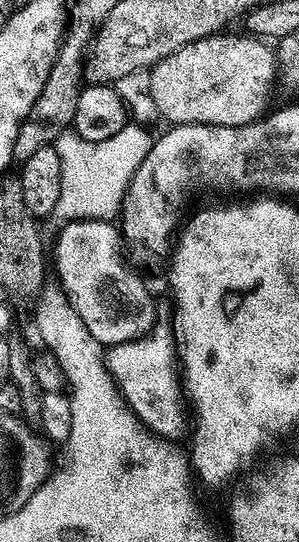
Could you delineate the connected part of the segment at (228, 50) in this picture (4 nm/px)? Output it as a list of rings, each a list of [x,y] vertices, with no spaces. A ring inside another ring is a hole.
[[[219,33],[196,40],[170,53],[150,68],[150,94],[154,97],[161,120],[169,119],[167,122],[172,125],[205,123],[241,127],[247,123],[255,123],[265,114],[264,106],[268,103],[268,94],[274,91],[274,80],[277,78],[273,48],[267,47],[269,44],[263,38],[253,37],[248,33],[228,34]]]

